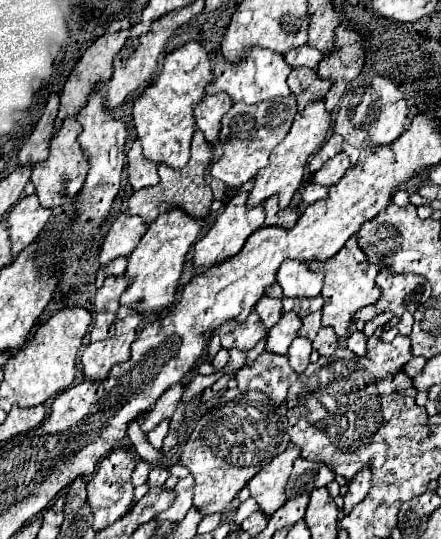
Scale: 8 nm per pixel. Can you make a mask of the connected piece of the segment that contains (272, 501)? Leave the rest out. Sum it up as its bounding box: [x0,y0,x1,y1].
[247,447,299,515]

